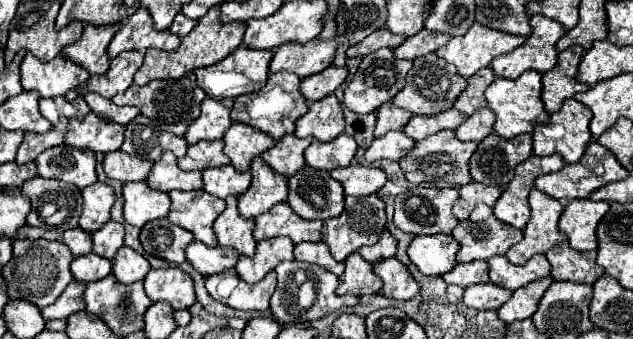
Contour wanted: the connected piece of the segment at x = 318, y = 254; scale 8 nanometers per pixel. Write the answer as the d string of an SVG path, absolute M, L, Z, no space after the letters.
M300 242L294 248L294 256L296 256L296 260L308 262L308 264L318 264L336 276L342 276L342 272L344 272L344 264L338 260L332 260L332 254L328 252L328 246L324 242Z

